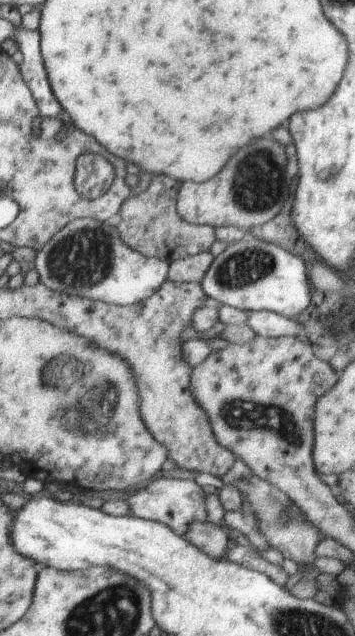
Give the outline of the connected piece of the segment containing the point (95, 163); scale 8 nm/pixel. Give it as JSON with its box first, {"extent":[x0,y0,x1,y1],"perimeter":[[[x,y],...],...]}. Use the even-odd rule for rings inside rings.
{"extent":[74,153,115,200],"perimeter":[[[80,153],[76,160],[74,186],[87,200],[105,195],[114,182],[115,170],[110,161],[99,154]]]}

